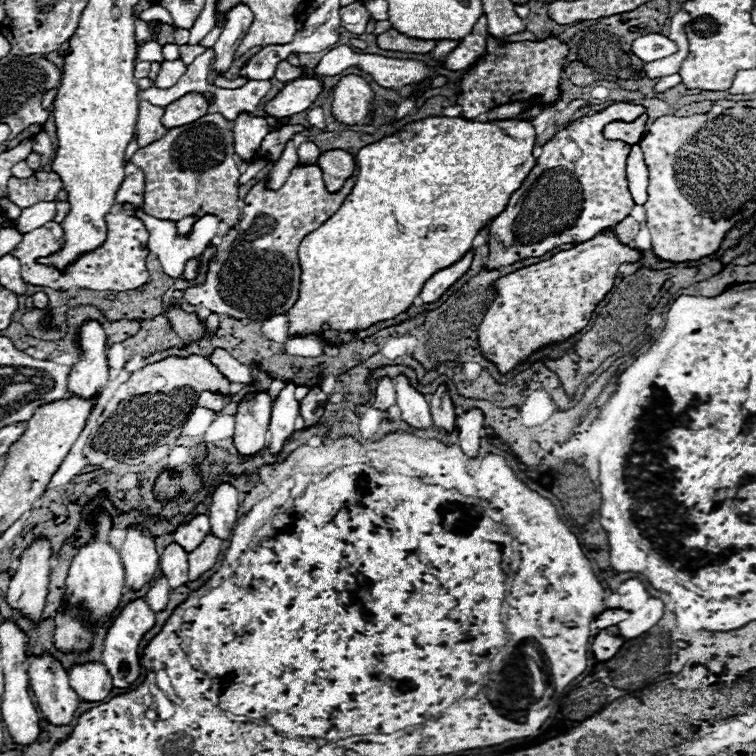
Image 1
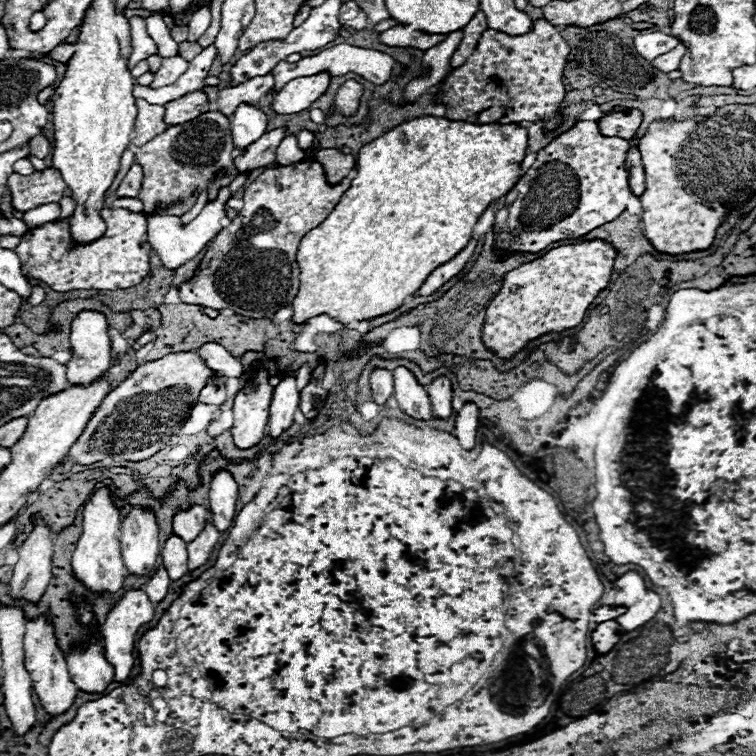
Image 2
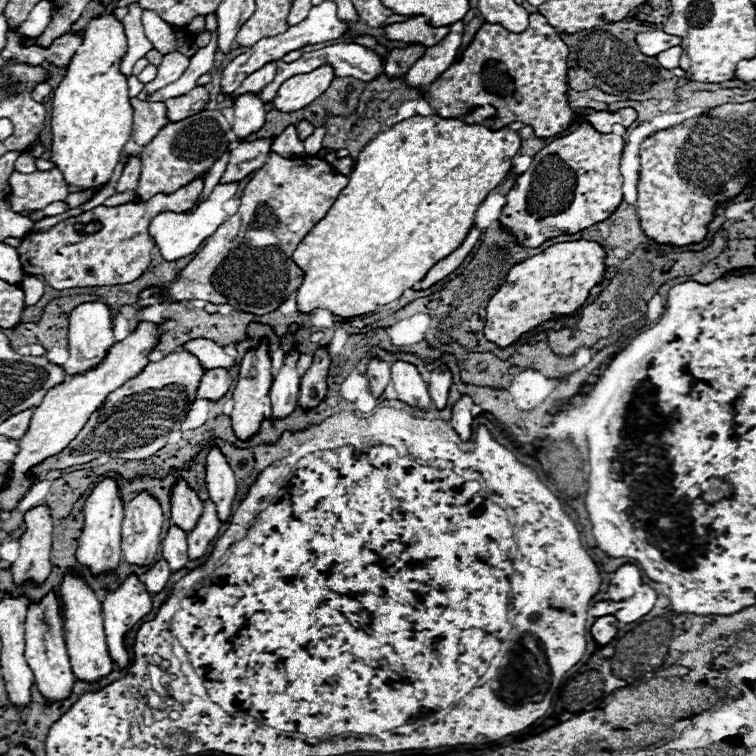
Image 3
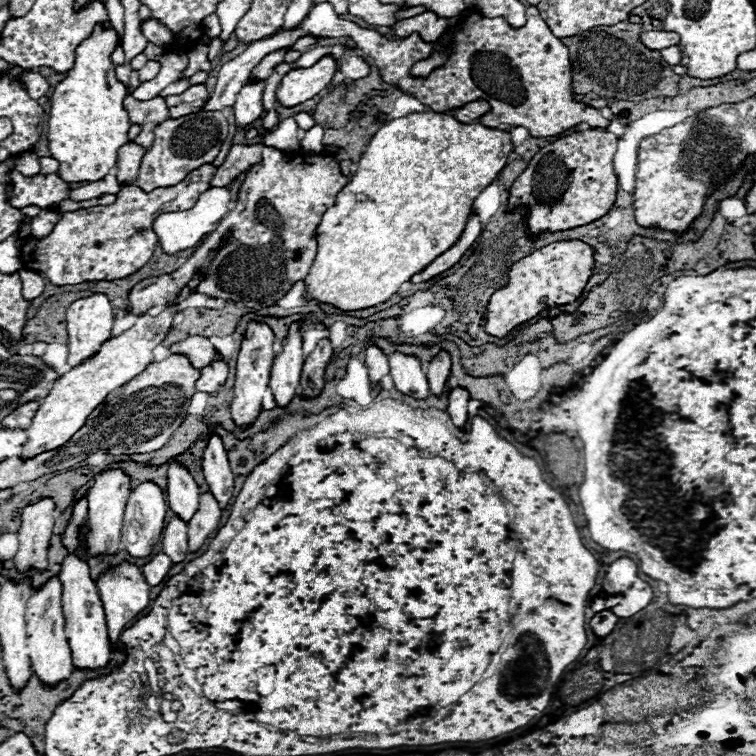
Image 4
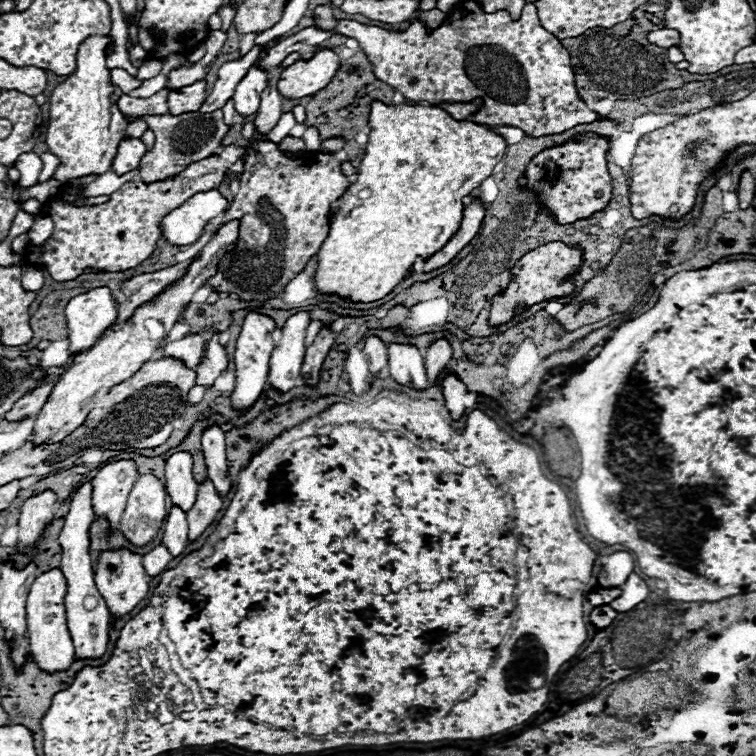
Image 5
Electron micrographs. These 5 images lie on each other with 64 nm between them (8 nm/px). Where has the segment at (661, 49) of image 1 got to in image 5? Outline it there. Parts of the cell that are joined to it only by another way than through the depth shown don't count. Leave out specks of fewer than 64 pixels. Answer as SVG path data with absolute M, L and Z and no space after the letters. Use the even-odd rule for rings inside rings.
M662 28L662 30L656 30L656 32L650 32L648 34L648 40L656 46L662 46L662 48L670 48L670 46L678 46L680 44L680 34L676 30L668 30L668 28Z

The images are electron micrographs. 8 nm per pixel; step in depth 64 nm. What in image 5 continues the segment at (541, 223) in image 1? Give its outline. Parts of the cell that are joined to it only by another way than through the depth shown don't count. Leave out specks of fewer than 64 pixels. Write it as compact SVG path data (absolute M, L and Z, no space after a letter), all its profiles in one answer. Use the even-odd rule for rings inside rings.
M586 134L580 142L566 142L562 146L546 148L530 160L526 168L528 188L536 192L538 200L542 200L560 224L592 216L608 204L612 196L612 178L606 168L606 150L608 142L604 138Z

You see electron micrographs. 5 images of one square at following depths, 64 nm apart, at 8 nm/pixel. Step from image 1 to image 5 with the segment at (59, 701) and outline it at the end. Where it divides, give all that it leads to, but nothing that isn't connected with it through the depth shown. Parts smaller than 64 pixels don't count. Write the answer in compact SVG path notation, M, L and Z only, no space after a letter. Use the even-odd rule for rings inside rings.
M52 568L48 572L42 572L36 576L28 600L26 600L26 622L28 622L28 638L30 638L30 652L36 660L36 664L42 670L54 672L54 670L66 670L74 662L74 648L72 638L66 624L66 578L60 568Z

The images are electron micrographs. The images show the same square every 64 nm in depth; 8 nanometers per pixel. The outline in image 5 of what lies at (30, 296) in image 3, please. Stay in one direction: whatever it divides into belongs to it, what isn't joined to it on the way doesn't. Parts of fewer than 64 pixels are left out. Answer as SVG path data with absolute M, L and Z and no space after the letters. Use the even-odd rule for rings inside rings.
M24 266L21 281L27 292L37 292L44 284L44 271L37 266Z

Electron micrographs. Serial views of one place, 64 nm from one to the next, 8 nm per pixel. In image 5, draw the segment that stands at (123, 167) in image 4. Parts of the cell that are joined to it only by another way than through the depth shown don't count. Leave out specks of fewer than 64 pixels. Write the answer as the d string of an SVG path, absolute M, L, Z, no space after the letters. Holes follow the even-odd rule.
M124 138L120 144L118 144L118 152L114 156L114 162L112 162L112 172L116 172L118 176L138 168L142 156L146 154L146 146L140 138Z

